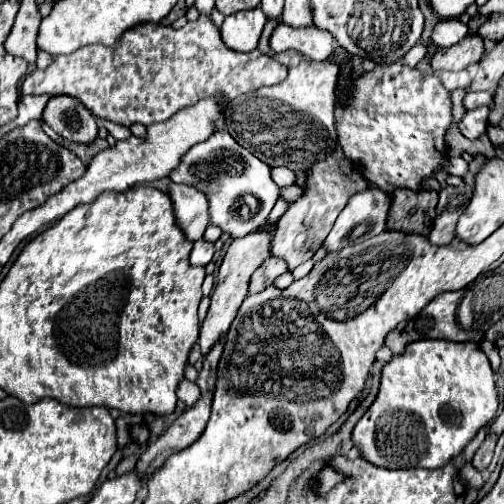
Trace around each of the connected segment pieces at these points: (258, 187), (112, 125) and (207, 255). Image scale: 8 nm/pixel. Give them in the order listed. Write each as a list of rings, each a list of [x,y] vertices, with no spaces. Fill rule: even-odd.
[[[217,131],[207,141],[191,147],[169,177],[173,183],[195,185],[203,191],[209,199],[211,225],[217,225],[231,237],[243,237],[261,229],[279,199],[279,187],[271,181],[269,165],[243,149],[227,131]],[[245,195],[253,195],[255,199],[243,199]]]
[[[97,118],[97,122],[99,125],[103,125],[104,127],[106,127],[108,133],[110,133],[117,141],[125,140],[131,135],[131,131],[129,128],[120,128],[125,126],[121,126],[115,122],[108,121],[102,118]]]
[[[199,239],[193,245],[193,251],[191,251],[191,259],[189,261],[191,261],[191,265],[207,265],[211,261],[213,253],[215,253],[213,243],[209,243],[205,239]]]

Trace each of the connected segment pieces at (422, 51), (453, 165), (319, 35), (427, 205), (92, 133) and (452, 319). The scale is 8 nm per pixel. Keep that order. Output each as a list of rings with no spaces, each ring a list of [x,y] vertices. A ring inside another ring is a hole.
[[[417,43],[415,47],[411,47],[411,51],[405,55],[405,59],[403,59],[403,63],[405,65],[409,65],[409,67],[415,67],[423,57],[427,55],[427,45],[423,45],[423,43]]]
[[[447,157],[443,161],[443,169],[451,175],[465,175],[467,173],[467,161],[461,157]]]
[[[279,23],[269,37],[269,47],[273,53],[295,49],[313,61],[325,61],[333,53],[333,37],[331,33],[313,25],[305,29],[293,29],[285,23]]]
[[[411,189],[393,191],[387,229],[429,235],[429,231],[433,229],[437,199],[439,199],[437,191],[411,191]]]
[[[69,95],[51,97],[43,111],[43,121],[63,139],[73,143],[93,143],[97,137],[93,113]]]
[[[463,291],[437,295],[415,319],[405,325],[403,331],[391,331],[385,337],[385,345],[393,351],[393,355],[399,355],[407,343],[419,339],[469,341],[469,333],[457,323],[457,307],[461,299]]]

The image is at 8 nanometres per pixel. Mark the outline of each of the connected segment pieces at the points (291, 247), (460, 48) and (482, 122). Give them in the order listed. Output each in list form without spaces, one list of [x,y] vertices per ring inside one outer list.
[[[337,145],[333,155],[329,155],[325,161],[315,163],[307,171],[307,181],[303,185],[301,197],[297,201],[291,201],[287,211],[275,223],[275,231],[271,239],[271,253],[285,259],[289,265],[289,271],[305,263],[307,259],[311,259],[317,253],[317,249],[323,245],[325,237],[329,235],[337,215],[341,213],[349,197],[367,187],[369,183],[363,177],[363,173],[343,155],[341,147]]]
[[[467,35],[459,43],[451,47],[437,49],[431,57],[433,69],[447,69],[447,71],[461,71],[469,65],[477,63],[483,55],[483,39],[479,35]]]
[[[477,107],[473,111],[467,111],[467,115],[459,121],[459,131],[467,139],[481,137],[487,129],[487,115],[489,115],[489,107]]]

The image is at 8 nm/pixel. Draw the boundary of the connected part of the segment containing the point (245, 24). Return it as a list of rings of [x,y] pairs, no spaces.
[[[261,7],[229,15],[219,27],[221,39],[229,49],[245,51],[245,53],[253,51],[259,45],[259,37],[261,37],[265,21],[267,17],[263,15]]]

